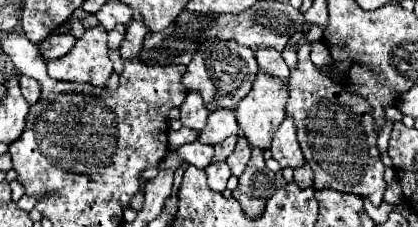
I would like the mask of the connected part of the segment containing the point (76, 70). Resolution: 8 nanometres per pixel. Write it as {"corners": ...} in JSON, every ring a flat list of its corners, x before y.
{"corners":[[101,25,91,27,77,39,75,47,67,55,49,61,49,77,57,81,77,81,105,87,109,75,113,73,107,53,107,31]]}

